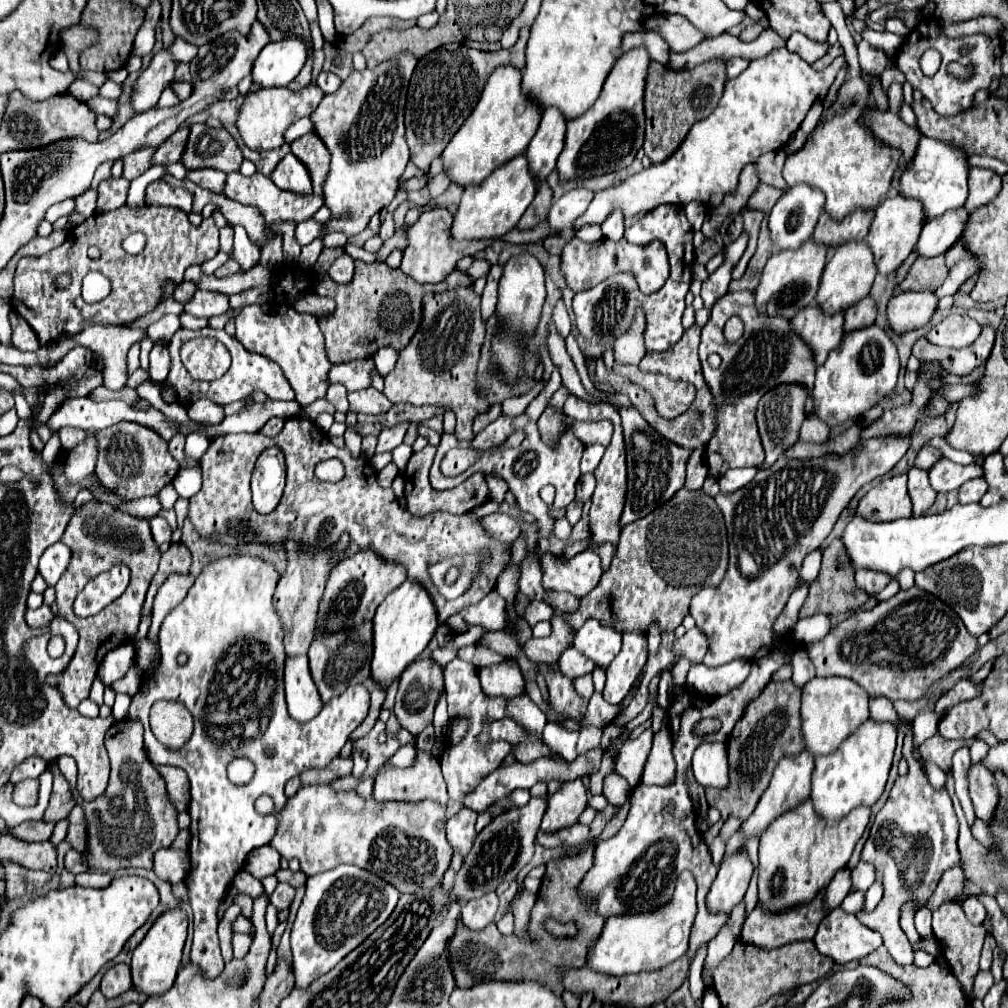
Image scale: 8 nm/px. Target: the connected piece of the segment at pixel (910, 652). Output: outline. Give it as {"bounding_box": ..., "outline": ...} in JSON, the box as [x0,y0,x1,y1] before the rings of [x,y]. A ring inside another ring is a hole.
{"bounding_box":[807,586,977,702],"outline":[[[917,586],[897,592],[893,598],[879,602],[871,610],[853,612],[849,618],[839,622],[823,640],[807,646],[809,660],[813,662],[817,676],[845,676],[863,686],[871,698],[885,696],[889,700],[909,700],[909,702],[923,698],[929,682],[933,684],[941,676],[959,668],[975,650],[977,650],[977,638],[967,632],[961,618],[943,600],[923,592]],[[907,674],[919,678],[909,680]]]}

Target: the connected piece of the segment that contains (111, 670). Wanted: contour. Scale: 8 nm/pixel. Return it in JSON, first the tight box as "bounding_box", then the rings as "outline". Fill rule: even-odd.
{"bounding_box":[99,641,136,684],"outline":[[[127,641],[114,648],[113,652],[109,652],[105,656],[105,660],[101,662],[99,678],[105,684],[111,684],[111,682],[123,678],[125,672],[134,664],[135,654],[136,648],[132,641]]]}

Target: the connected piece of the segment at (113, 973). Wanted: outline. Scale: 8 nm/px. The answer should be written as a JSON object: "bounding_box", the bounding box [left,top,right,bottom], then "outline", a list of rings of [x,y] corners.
{"bounding_box":[101,964,131,998],"outline":[[[115,964],[103,974],[101,980],[101,992],[105,998],[115,998],[131,988],[131,972],[127,964]]]}

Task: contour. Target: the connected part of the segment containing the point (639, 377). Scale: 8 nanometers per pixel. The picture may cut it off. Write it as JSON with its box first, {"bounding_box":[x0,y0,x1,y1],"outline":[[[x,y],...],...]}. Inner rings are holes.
{"bounding_box":[613,364,695,418],"outline":[[[615,364],[613,372],[635,384],[641,384],[641,388],[645,388],[653,396],[655,408],[663,418],[675,418],[683,414],[695,398],[695,388],[691,384],[675,382],[663,374],[641,372],[639,366]]]}

